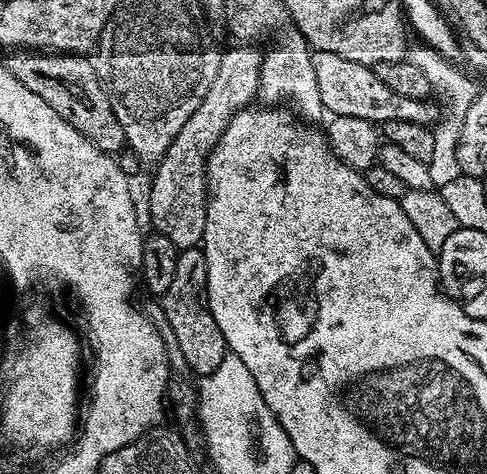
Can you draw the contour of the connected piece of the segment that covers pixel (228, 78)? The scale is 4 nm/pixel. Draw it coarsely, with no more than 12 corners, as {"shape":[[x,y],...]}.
{"shape":[[264,53],[219,54],[210,91],[155,166],[151,228],[204,240],[208,157],[257,100]]}

